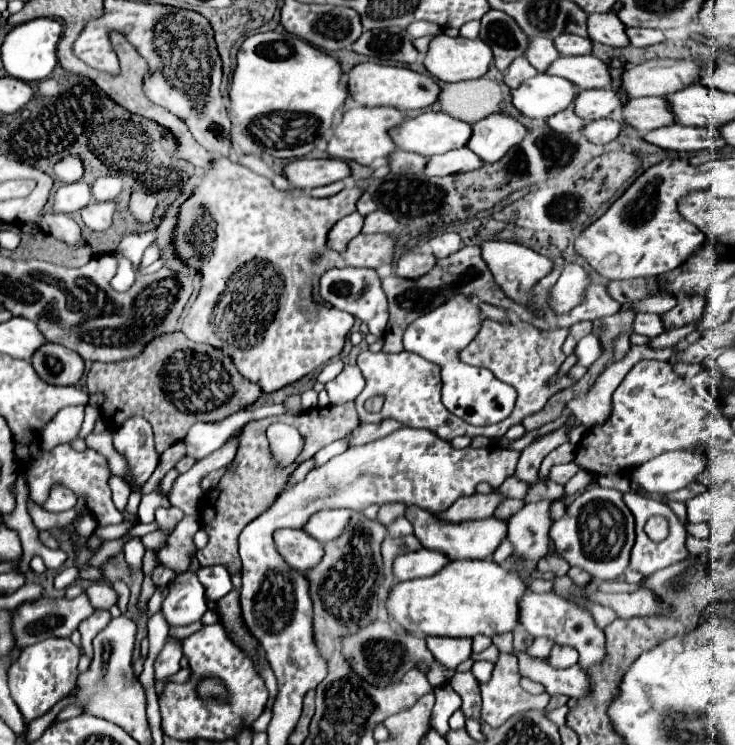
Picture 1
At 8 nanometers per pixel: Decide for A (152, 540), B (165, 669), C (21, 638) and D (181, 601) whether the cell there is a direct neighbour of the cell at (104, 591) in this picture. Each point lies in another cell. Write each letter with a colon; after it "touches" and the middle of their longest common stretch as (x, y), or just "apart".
A: apart
B: apart
C: touches (89, 600)
D: apart

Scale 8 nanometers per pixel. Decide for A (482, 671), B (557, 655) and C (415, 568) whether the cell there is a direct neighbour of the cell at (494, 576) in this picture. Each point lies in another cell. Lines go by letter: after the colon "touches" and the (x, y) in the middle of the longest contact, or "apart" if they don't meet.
A: apart
B: apart
C: touches (424, 577)

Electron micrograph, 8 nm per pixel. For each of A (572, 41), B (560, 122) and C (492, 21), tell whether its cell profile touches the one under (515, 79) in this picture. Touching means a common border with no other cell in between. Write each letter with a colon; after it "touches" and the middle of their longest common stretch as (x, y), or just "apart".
A: apart
B: apart
C: touches (512, 62)

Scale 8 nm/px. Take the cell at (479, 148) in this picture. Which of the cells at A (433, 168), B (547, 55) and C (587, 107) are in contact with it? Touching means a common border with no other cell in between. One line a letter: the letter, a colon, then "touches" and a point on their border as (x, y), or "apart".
A: touches (476, 153)
B: apart
C: apart

